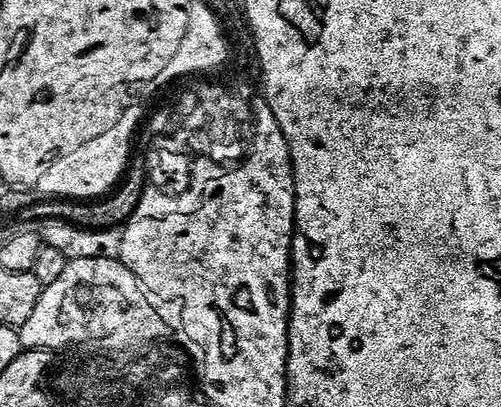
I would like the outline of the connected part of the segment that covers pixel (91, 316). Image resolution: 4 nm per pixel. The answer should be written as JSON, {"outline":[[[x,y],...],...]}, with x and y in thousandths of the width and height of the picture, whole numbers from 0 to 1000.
{"outline":[[[238,631],[136,639],[132,658],[124,658],[124,668],[116,668],[108,688],[86,695],[76,747],[68,747],[68,767],[60,767],[52,796],[44,796],[36,808],[46,857],[122,865],[138,855],[198,855],[208,865],[279,860],[285,850],[315,838],[325,821],[337,818],[329,774],[313,762],[309,740],[287,710],[275,678],[267,678],[267,668],[259,668],[259,658],[251,658],[251,649],[242,644]]]}

